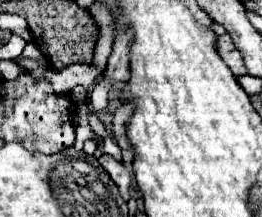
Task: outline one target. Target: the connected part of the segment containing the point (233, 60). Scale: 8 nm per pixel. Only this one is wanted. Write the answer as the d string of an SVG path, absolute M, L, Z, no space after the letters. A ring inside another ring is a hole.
M214 25L214 31L218 33L218 53L224 59L224 63L230 67L230 71L234 73L234 77L244 75L246 67L244 67L242 55L234 47L234 41L230 39L230 35L226 35L226 29L222 25Z

